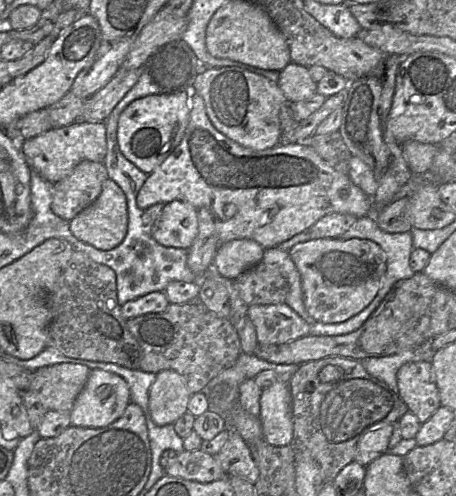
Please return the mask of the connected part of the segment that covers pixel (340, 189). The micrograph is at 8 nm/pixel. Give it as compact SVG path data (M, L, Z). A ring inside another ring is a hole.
M192 92L189 120L183 138L173 152L148 174L138 192L137 205L147 209L158 203L181 200L196 209L208 208L214 217L219 245L236 239L250 239L269 249L309 229L330 213L350 214L357 219L372 215L372 198L353 184L348 175L328 165L307 143L279 143L258 151L229 139L213 126L203 98Z

